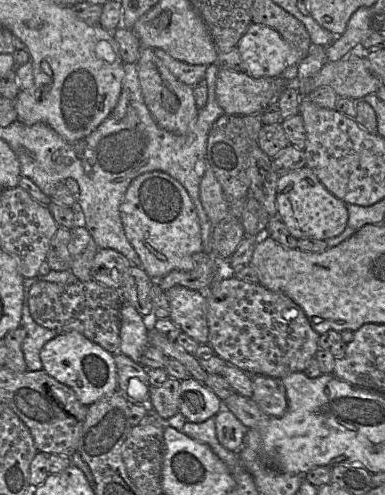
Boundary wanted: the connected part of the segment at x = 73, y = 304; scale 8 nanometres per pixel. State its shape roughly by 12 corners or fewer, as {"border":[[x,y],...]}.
{"border":[[93,279],[37,281],[37,324],[119,353],[119,290]]}

